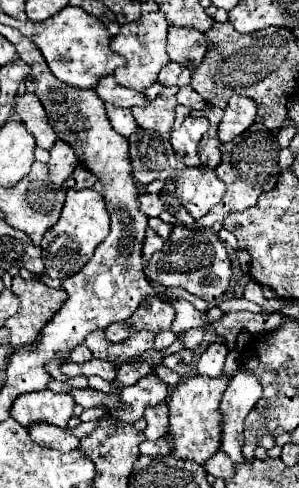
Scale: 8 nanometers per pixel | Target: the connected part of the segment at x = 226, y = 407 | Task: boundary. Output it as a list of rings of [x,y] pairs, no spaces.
[[[246,368],[236,370],[220,402],[220,412],[224,414],[222,450],[232,458],[232,462],[244,460],[240,452],[240,430],[244,428],[246,414],[260,400],[260,396],[262,396],[262,384],[258,376]]]

